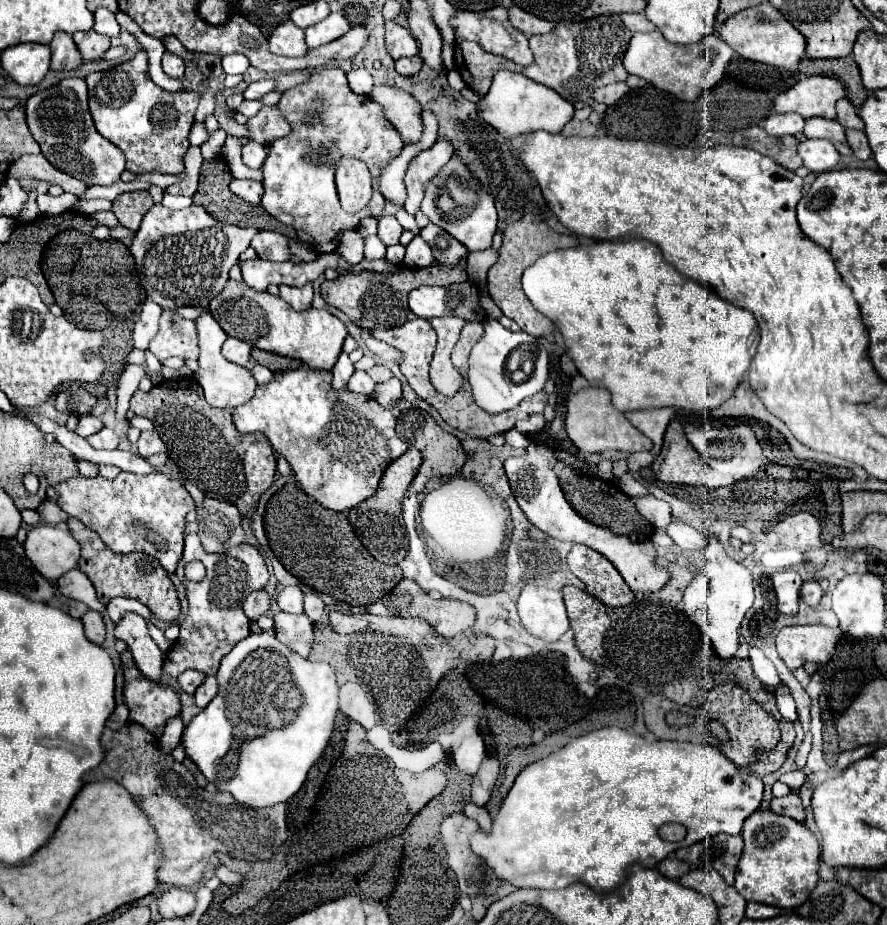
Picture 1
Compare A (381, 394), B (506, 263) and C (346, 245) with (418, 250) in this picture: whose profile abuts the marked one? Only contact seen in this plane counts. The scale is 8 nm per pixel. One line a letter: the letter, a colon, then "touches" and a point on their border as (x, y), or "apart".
A: apart
B: apart
C: apart

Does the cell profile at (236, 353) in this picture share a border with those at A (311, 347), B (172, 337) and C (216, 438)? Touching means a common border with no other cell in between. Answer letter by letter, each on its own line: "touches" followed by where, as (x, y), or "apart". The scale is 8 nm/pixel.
A: touches (241, 340)
B: apart
C: apart

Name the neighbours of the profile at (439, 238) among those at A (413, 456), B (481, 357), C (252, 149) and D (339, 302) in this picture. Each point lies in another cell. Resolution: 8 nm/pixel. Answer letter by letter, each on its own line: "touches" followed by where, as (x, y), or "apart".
A: apart
B: apart
C: apart
D: touches (449, 265)

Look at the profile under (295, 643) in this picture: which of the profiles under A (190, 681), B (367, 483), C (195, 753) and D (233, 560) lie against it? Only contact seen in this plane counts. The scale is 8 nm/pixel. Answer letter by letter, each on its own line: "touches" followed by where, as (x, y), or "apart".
A: apart
B: apart
C: touches (289, 647)
D: apart

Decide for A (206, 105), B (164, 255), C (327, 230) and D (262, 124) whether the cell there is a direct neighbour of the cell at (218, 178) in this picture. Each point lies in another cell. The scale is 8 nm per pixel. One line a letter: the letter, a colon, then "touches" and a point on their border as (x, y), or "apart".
A: apart
B: touches (223, 221)
C: touches (264, 208)
D: apart

